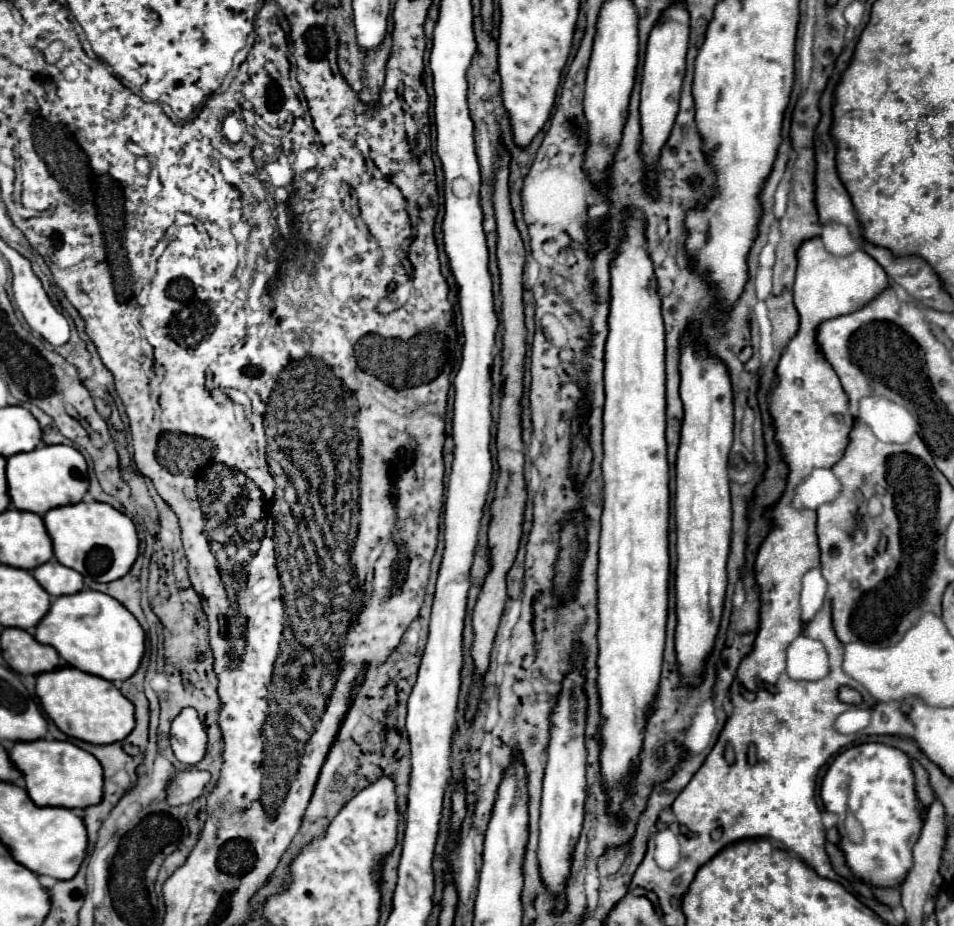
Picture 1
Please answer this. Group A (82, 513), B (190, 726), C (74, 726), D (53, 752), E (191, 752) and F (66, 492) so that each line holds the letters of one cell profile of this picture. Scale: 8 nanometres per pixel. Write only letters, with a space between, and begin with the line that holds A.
A
B E
C
D
F

